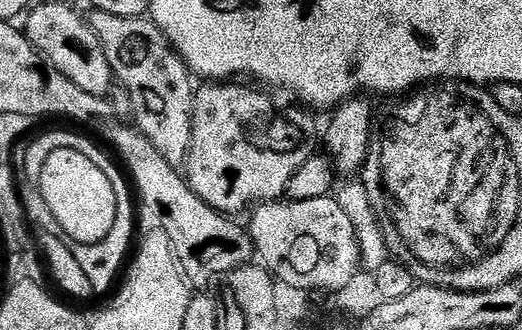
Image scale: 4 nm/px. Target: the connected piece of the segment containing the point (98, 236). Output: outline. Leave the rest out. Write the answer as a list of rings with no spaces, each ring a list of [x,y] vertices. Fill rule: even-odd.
[[[59,150],[48,156],[39,188],[59,227],[79,243],[99,243],[107,239],[108,232],[117,226],[119,194],[111,179],[107,179],[107,175],[103,175],[87,155],[79,155],[79,151]]]

